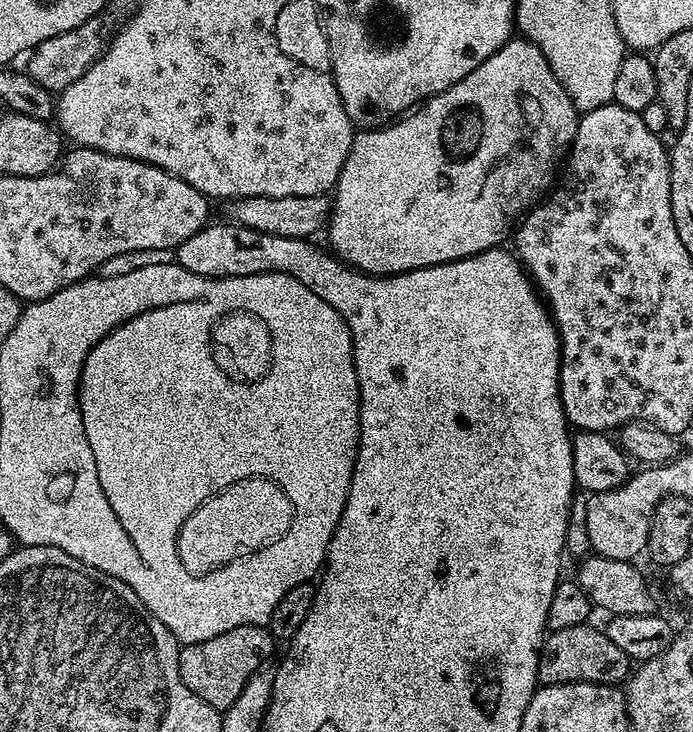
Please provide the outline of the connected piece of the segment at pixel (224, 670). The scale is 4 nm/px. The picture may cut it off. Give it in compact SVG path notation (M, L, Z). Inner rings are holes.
M251 624L250 626L234 626L234 630L226 630L226 634L218 634L218 638L206 638L206 642L185 644L178 654L178 666L182 674L182 682L202 698L211 708L223 710L229 708L242 694L242 686L250 682L256 672L265 667L264 664L272 656L274 637L267 627Z

